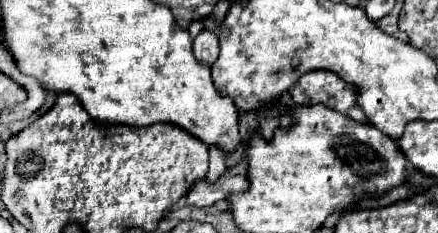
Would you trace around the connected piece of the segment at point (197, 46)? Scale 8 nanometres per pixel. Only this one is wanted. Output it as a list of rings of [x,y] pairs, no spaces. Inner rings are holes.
[[[203,29],[195,41],[193,41],[193,53],[197,57],[199,63],[205,63],[207,67],[211,67],[219,55],[219,39],[213,31]]]

